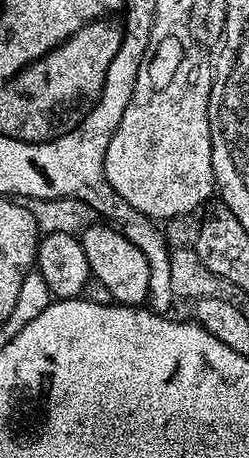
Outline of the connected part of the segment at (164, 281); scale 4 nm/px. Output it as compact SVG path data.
M95 159L95 195L87 202L92 212L100 220L106 221L108 224L114 225L123 232L125 237L129 237L129 241L133 241L133 245L144 248L149 261L149 296L150 310L156 313L170 312L173 296L171 293L171 252L172 248L167 247L167 239L163 236L163 231L156 220L151 219L145 213L141 213L137 209L133 209L133 205L129 205L129 201L125 201L125 197L121 197L113 189L113 185L107 183L107 179L103 176L103 163L99 159Z

